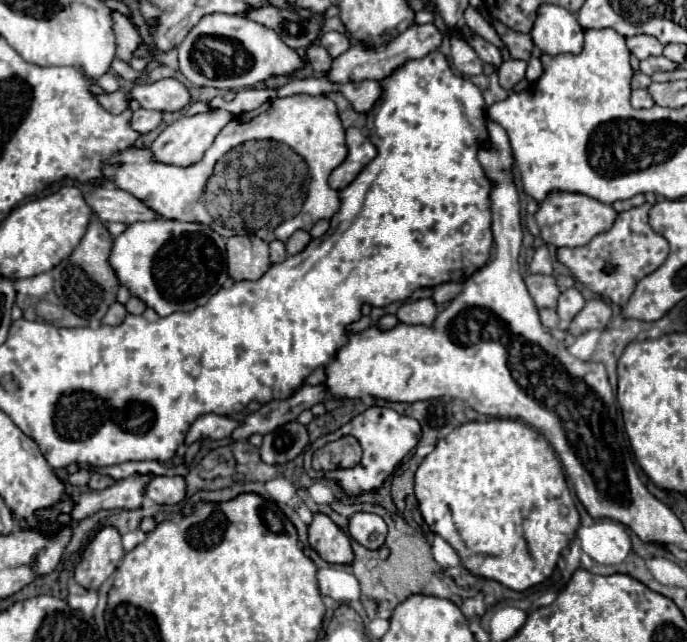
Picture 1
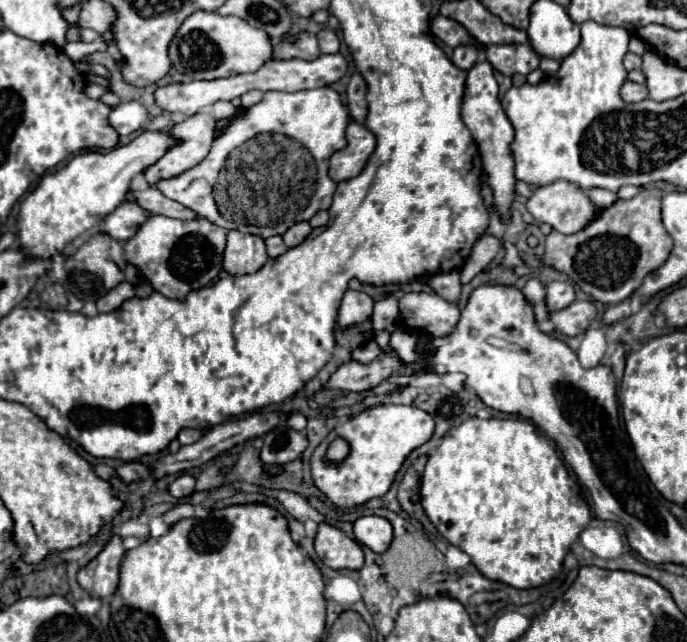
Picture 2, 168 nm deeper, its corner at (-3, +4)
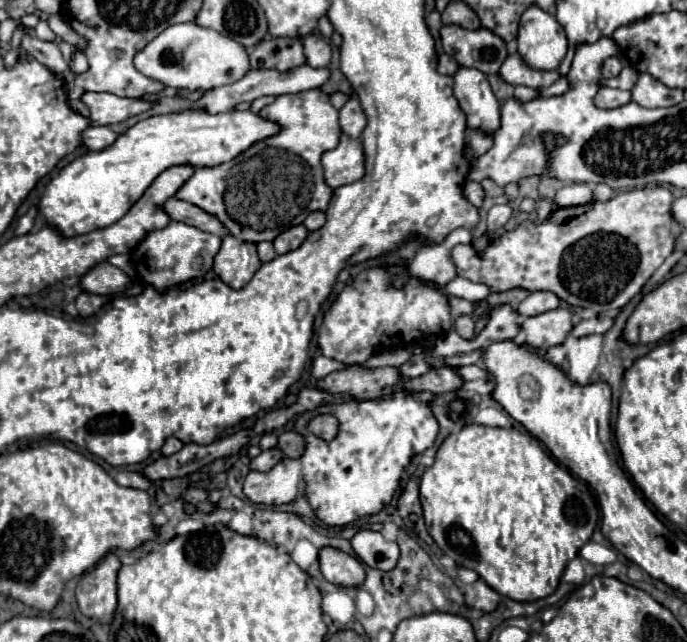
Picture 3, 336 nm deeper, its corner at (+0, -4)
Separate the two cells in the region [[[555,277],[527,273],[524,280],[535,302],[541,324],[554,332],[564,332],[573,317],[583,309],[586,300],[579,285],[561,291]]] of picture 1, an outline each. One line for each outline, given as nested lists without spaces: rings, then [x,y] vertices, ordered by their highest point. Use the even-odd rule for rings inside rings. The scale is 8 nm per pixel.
[[[530,273],[524,275],[525,285],[533,302],[535,302],[541,324],[554,332],[557,331],[559,324],[556,310],[558,297],[562,293],[555,277]]]
[[[576,285],[562,291],[557,301],[557,316],[559,316],[559,324],[557,331],[564,332],[567,330],[571,320],[581,309],[583,309],[586,300],[580,292],[581,287]]]

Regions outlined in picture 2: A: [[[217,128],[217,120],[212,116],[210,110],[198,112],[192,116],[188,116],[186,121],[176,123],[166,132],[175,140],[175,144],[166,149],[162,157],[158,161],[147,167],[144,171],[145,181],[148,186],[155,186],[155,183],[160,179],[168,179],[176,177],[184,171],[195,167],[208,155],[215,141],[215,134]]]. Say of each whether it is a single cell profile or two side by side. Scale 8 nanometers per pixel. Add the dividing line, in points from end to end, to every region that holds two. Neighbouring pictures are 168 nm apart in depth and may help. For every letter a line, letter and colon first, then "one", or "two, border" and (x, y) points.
A: one

